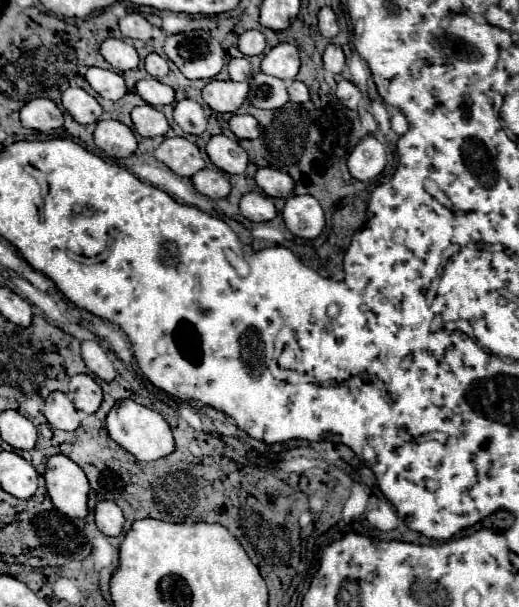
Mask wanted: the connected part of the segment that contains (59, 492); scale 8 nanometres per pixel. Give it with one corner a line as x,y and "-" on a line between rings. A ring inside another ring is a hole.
52,455
46,461
46,489
52,505
68,517
88,515
88,479
84,471
66,455

